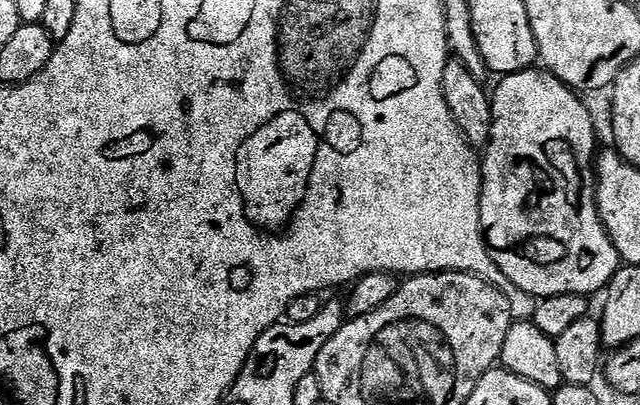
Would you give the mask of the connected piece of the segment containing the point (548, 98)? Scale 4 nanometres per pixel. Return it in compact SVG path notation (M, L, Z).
M539 67L508 73L498 81L499 86L491 93L491 141L481 157L483 194L479 208L483 242L493 263L521 291L536 299L564 297L570 293L592 295L598 289L606 290L621 262L597 207L595 121L582 101L584 98Z

